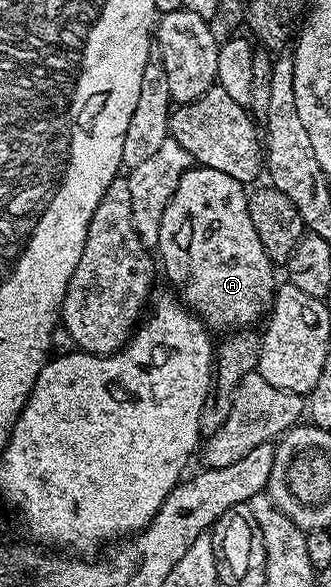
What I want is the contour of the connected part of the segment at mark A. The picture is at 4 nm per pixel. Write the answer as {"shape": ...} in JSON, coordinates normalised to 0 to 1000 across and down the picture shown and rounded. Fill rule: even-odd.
{"shape":[[[589,281],[568,293],[556,293],[556,300],[544,300],[532,327],[520,341],[508,341],[495,368],[483,375],[471,433],[480,433],[474,438],[483,441],[486,465],[492,460],[505,477],[526,486],[529,497],[541,501],[529,503],[550,520],[595,535],[637,564],[710,566],[764,557],[764,549],[779,540],[789,543],[828,520],[834,453],[816,445],[813,433],[764,387],[746,332],[746,319],[701,307],[701,300],[653,293],[653,286]]]}

